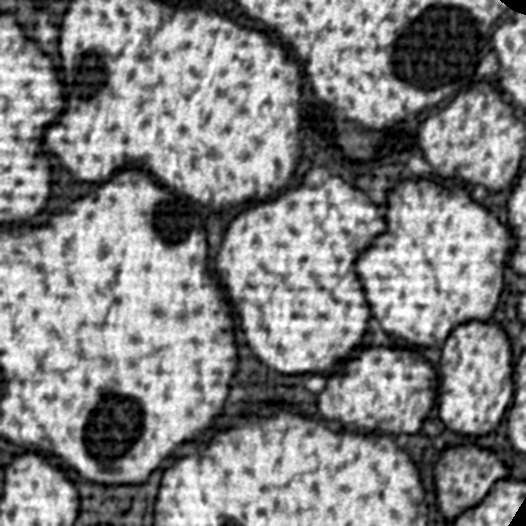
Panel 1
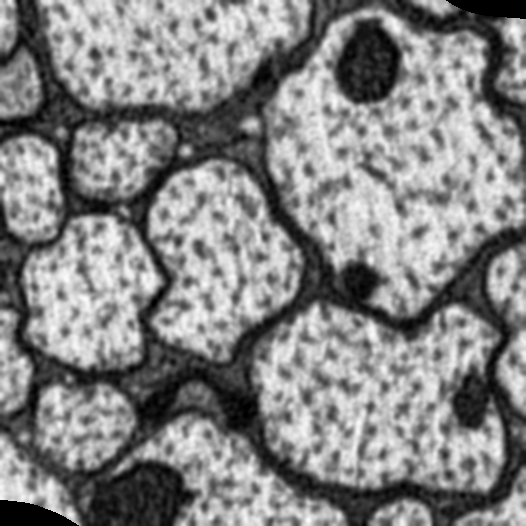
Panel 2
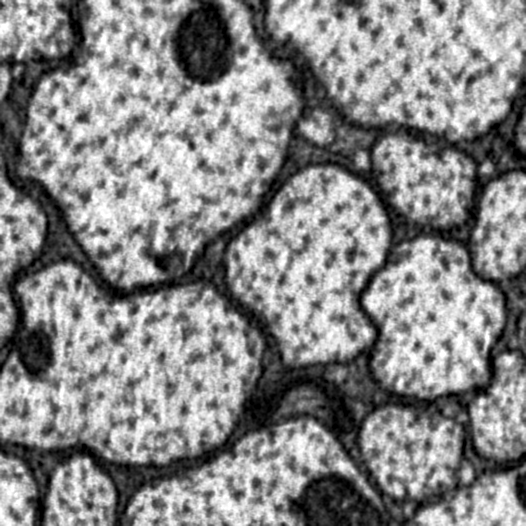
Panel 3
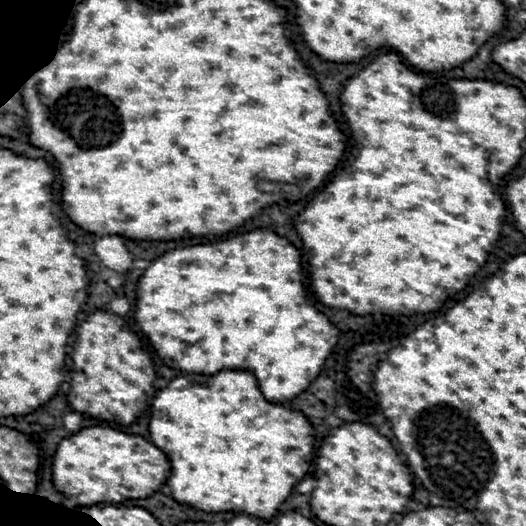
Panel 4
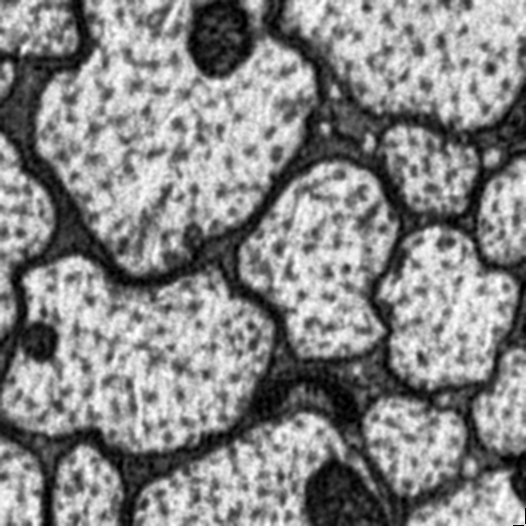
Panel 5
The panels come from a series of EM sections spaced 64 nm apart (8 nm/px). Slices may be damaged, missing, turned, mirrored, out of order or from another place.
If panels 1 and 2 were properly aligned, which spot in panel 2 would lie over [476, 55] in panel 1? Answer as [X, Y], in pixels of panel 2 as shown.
[100, 512]

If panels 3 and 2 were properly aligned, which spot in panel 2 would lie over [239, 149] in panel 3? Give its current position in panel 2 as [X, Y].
[307, 155]

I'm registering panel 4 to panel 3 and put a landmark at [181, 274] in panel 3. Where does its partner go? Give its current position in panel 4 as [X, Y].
[309, 196]

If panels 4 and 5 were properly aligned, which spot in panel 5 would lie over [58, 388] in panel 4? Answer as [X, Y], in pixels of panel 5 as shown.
[466, 137]

